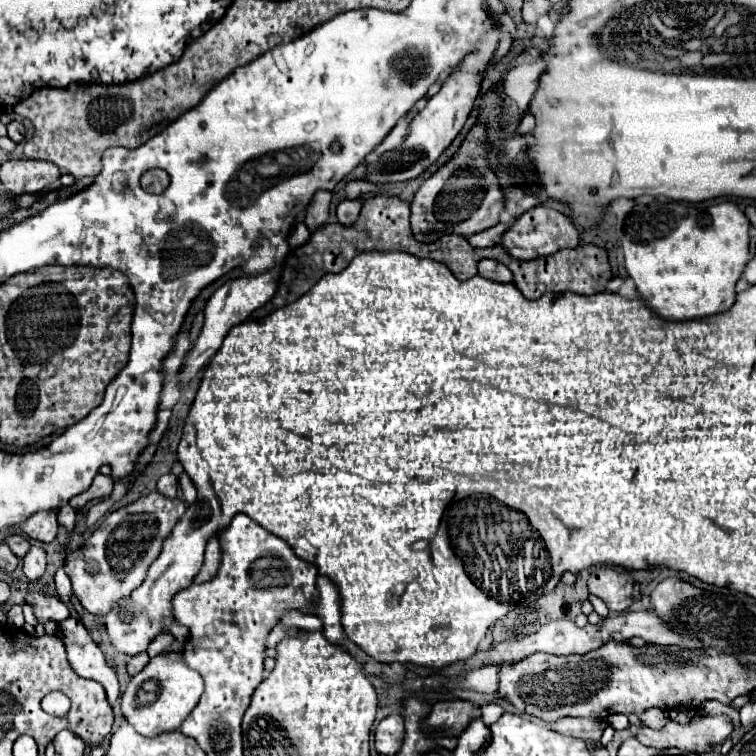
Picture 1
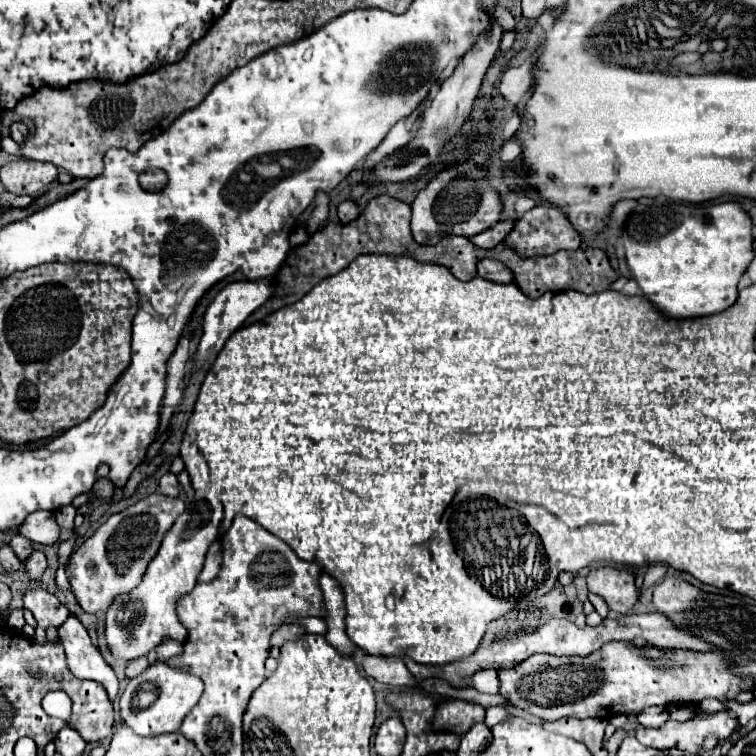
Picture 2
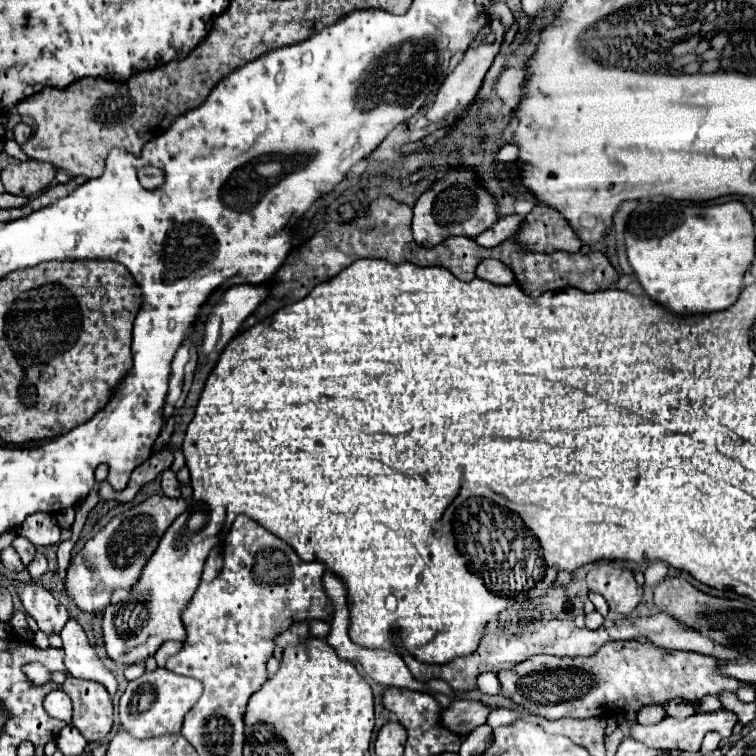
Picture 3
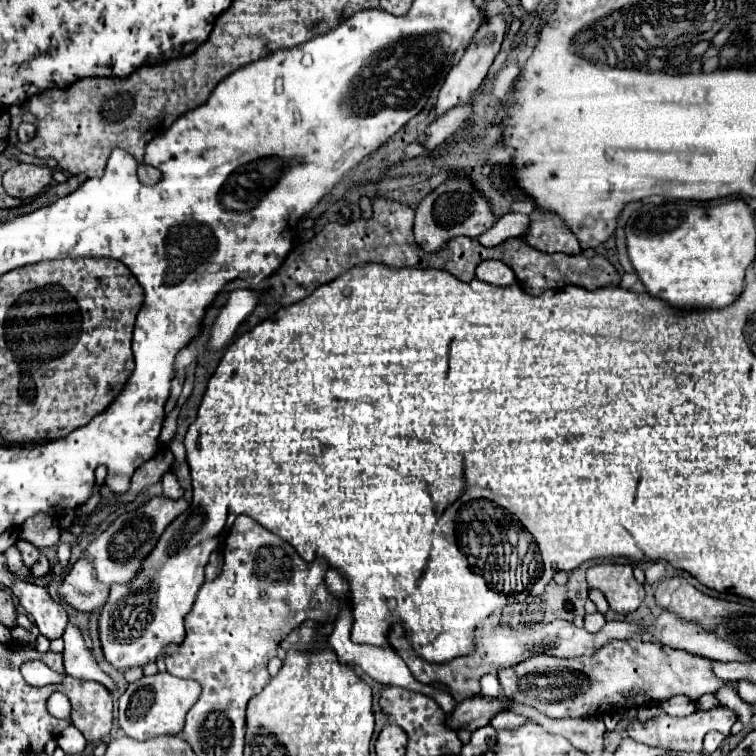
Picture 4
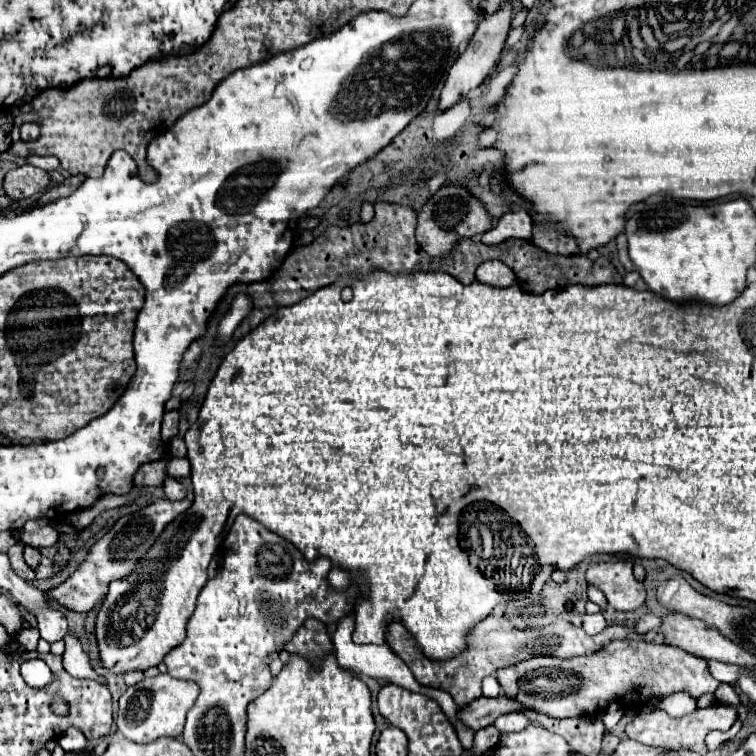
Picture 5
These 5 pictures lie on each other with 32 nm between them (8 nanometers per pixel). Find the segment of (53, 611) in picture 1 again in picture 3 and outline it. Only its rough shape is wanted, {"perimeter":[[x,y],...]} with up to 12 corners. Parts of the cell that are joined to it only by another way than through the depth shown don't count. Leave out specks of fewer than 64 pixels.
{"perimeter":[[22,586],[24,610],[42,632],[62,630],[68,610],[44,586]]}

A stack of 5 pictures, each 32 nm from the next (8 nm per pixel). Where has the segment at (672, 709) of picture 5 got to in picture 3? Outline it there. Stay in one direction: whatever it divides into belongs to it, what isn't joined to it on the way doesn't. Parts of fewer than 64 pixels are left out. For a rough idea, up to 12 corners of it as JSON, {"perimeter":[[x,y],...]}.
{"perimeter":[[684,700],[664,704],[666,714],[678,720],[696,712],[694,704]]}

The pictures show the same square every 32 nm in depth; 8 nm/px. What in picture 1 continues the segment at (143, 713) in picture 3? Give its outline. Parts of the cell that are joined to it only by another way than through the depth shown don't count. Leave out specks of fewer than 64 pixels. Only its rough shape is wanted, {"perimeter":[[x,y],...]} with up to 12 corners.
{"perimeter":[[182,650],[150,658],[120,698],[144,736],[180,728],[204,682]]}

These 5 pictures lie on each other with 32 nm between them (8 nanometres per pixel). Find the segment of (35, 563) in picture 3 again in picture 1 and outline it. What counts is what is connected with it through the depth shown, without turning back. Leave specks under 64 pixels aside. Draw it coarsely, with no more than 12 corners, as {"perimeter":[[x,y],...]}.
{"perimeter":[[38,546],[22,558],[28,580],[38,580],[46,570],[46,552]]}

